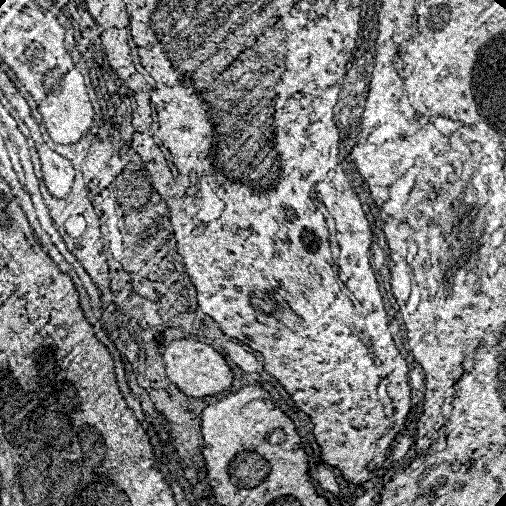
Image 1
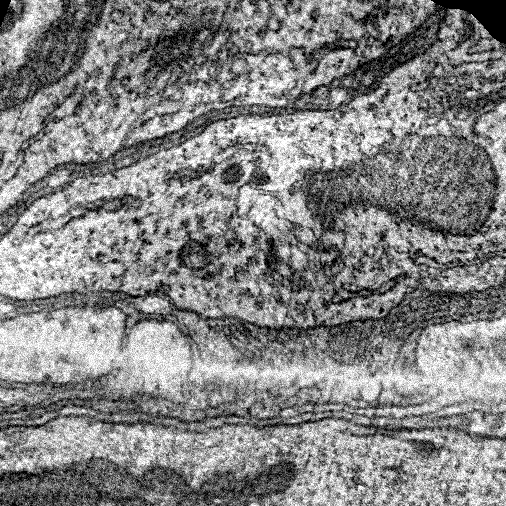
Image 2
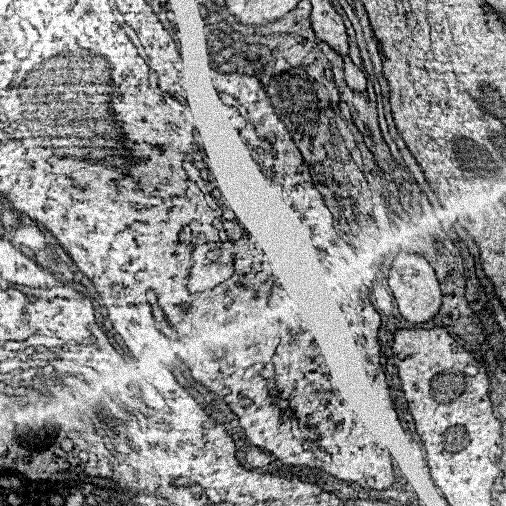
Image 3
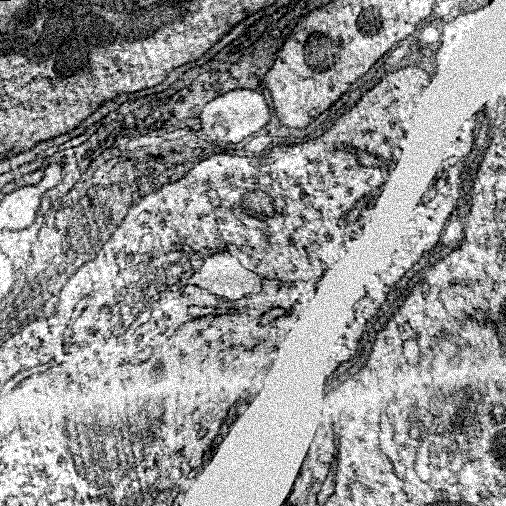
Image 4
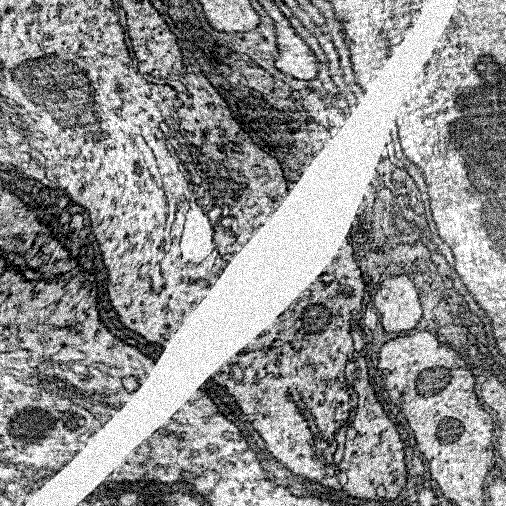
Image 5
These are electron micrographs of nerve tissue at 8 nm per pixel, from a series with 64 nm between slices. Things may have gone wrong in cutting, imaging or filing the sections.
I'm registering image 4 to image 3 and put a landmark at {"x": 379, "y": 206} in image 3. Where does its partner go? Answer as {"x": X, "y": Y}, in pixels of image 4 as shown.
{"x": 146, "y": 141}

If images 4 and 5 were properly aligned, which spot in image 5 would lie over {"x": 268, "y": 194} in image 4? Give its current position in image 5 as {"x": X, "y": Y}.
{"x": 320, "y": 325}

